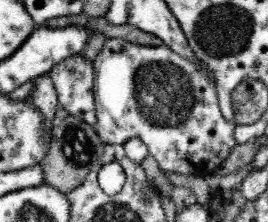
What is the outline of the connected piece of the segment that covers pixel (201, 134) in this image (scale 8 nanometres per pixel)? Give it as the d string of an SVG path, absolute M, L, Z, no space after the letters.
M104 38L104 43L105 45L101 47L101 51L99 51L97 57L95 57L95 60L92 63L94 68L93 97L95 100L97 116L95 131L101 139L101 142L105 145L124 146L129 139L141 139L143 143L145 143L145 146L147 146L148 152L151 153L151 155L153 155L153 157L157 160L158 166L161 170L181 173L181 175L195 175L197 177L203 177L204 179L214 181L216 178L216 171L220 168L223 161L227 159L231 150L237 147L237 142L235 142L234 123L227 121L222 116L222 111L220 110L220 105L218 104L218 95L213 82L211 82L211 78L201 73L195 63L183 58L166 45L146 47L130 43L122 38Z

